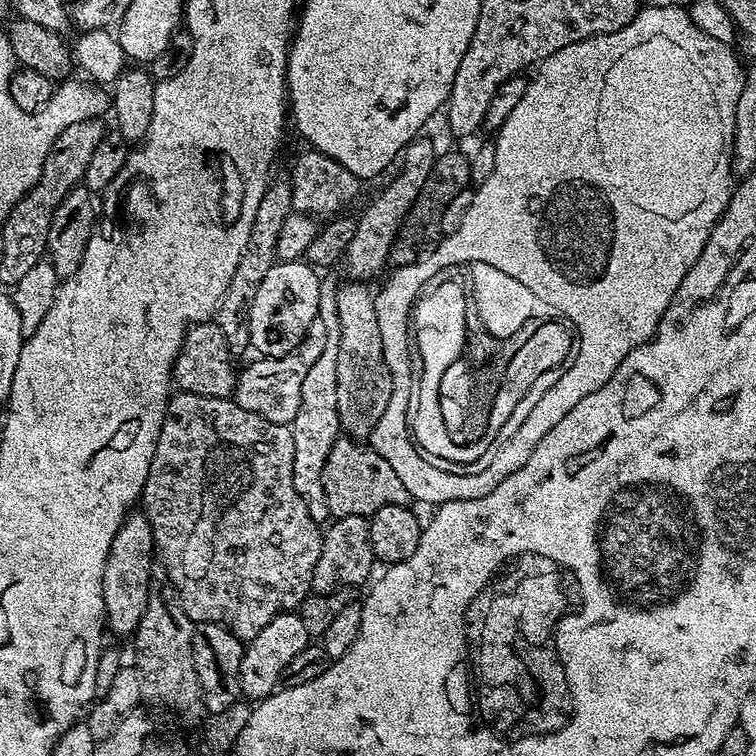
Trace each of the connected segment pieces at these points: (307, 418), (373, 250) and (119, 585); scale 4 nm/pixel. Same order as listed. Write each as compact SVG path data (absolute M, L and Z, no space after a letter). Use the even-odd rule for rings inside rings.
M328 282L320 285L320 314L318 319L326 322L326 350L317 360L308 365L306 379L302 382L302 406L292 419L291 430L294 438L294 490L306 502L310 516L318 522L329 519L326 490L322 486L322 470L334 442L341 439L340 415L338 414L338 338L340 322L336 309L336 288ZM325 519L325 520L324 520Z
M417 138L404 149L402 160L405 160L404 169L377 194L372 200L372 205L365 210L364 213L359 213L354 239L350 241L350 246L344 252L342 261L342 269L349 281L352 282L368 282L371 281L371 276L376 276L384 267L389 267L392 247L396 241L396 235L400 233L400 228L404 225L404 220L410 214L410 210L414 206L414 202L418 198L418 194L422 190L422 186L426 186L426 178L430 174L430 170L436 165L436 157L438 149L425 138Z
M133 510L129 512L126 519L122 522L122 526L118 526L118 534L114 536L114 542L110 544L110 554L106 558L106 570L102 574L102 598L104 599L104 619L106 621L106 628L109 633L112 632L116 636L128 636L131 637L135 633L136 628L142 622L142 614L146 614L148 609L148 597L150 595L150 587L148 583L152 580L152 564L154 568L154 549L156 543L154 542L154 534L150 530L150 522L145 518L143 511Z

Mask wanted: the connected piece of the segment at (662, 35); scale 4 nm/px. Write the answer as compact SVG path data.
M647 6L641 7L636 17L622 30L601 32L600 35L591 36L582 42L562 46L562 50L558 50L549 60L545 60L539 65L538 71L540 73L528 80L528 89L526 94L522 94L522 102L518 102L517 108L510 113L510 118L506 118L500 131L495 133L494 143L497 153L494 172L490 174L490 178L487 178L483 185L475 189L473 205L466 210L462 224L457 230L460 236L452 236L452 241L446 243L435 259L431 259L430 262L418 261L417 264L407 264L396 268L393 271L393 276L388 280L388 285L381 292L375 293L376 313L378 314L379 330L382 334L384 357L392 374L392 397L390 406L386 406L386 414L382 414L378 426L371 434L370 444L378 454L382 454L382 458L386 458L386 462L390 462L390 466L394 466L394 474L398 474L398 478L402 478L402 484L406 486L409 497L413 501L421 500L424 504L439 506L451 500L473 500L490 494L490 490L494 490L494 486L498 486L498 482L502 482L510 474L514 474L514 470L526 466L526 458L530 458L530 454L534 454L534 446L538 446L538 442L542 442L542 438L546 438L546 434L550 434L550 430L554 430L554 426L558 426L558 422L562 422L562 418L566 418L566 414L570 414L570 410L574 410L574 406L578 406L578 402L582 402L582 398L586 398L586 394L594 394L594 390L598 390L602 386L606 386L606 382L610 382L614 370L618 370L618 366L622 366L626 354L630 354L635 348L642 346L656 335L656 327L660 324L662 314L666 314L666 310L670 306L678 286L682 286L682 278L686 278L690 266L694 266L694 262L698 262L698 254L702 254L714 226L720 221L720 216L726 210L728 199L734 191L732 139L736 126L738 98L742 98L745 69L742 64L740 68L740 60L731 52L732 50L729 45L718 42L718 38L710 38L710 34L703 32L692 21L691 15L684 8L649 8Z

